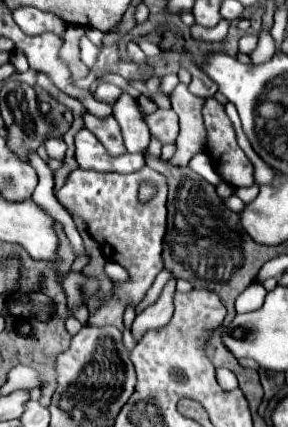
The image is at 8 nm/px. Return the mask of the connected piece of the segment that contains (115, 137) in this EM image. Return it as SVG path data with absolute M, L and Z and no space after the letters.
M86 111L82 115L82 119L84 119L84 123L90 125L90 129L96 133L96 137L100 139L100 143L106 147L106 151L110 155L126 153L126 147L124 147L124 141L122 141L122 131L120 131L120 125L114 117L98 119L98 117L94 117Z

